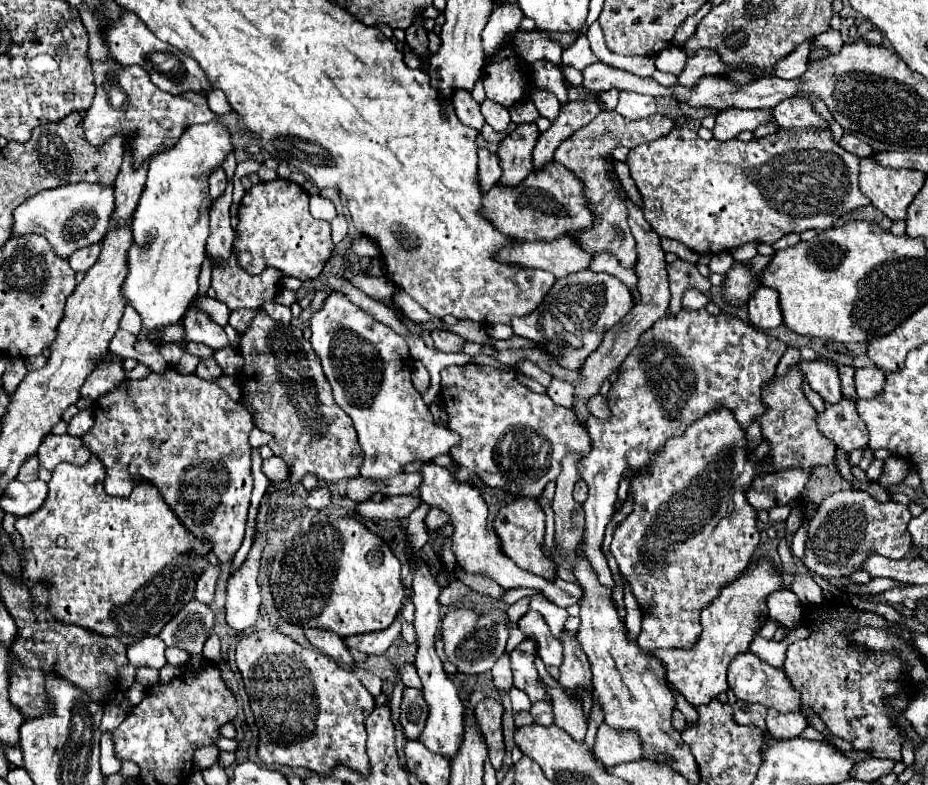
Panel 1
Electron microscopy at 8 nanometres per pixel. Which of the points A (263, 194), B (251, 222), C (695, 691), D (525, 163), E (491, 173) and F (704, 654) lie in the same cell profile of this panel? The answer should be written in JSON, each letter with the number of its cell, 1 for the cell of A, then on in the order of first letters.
{"A":1,"B":1,"C":2,"D":3,"E":4,"F":2}

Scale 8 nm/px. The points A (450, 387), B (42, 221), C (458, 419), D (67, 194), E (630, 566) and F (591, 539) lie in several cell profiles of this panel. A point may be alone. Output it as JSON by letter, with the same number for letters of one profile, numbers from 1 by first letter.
{"A":1,"B":2,"C":1,"D":2,"E":3,"F":4}

